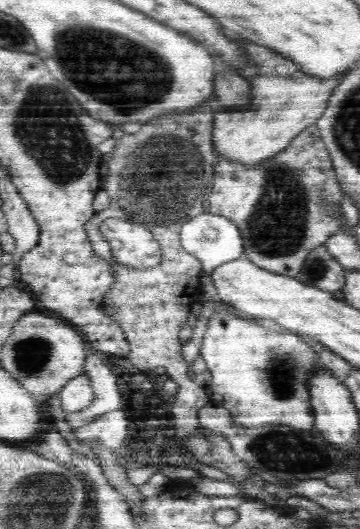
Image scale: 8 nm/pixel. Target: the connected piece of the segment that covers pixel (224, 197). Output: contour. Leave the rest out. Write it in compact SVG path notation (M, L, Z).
M315 124L301 131L281 153L261 161L259 165L241 165L225 157L221 163L217 161L213 171L214 179L206 196L209 199L209 211L231 220L243 236L244 255L255 265L270 272L296 277L307 255L315 247L324 245L329 236L339 231L344 221L340 183L332 167L330 153L321 139L320 129Z

